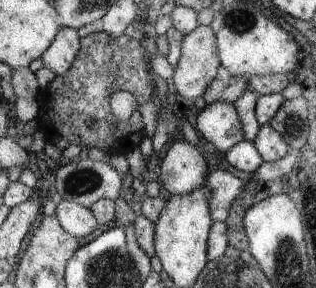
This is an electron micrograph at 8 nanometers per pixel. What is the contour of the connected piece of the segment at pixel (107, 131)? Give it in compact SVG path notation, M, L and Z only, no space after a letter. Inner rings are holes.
M102 31L82 37L80 50L73 60L72 68L64 76L54 78L43 90L43 103L40 106L37 119L42 122L41 126L47 135L47 141L56 144L61 150L65 150L71 144L81 144L89 149L97 147L97 149L102 149L111 155L126 155L132 149L139 147L147 136L142 122L142 113L137 109L129 119L118 120L111 113L109 97L114 91L123 89L123 91L129 91L137 98L139 106L154 99L156 91L150 61L151 57L141 46L141 43L125 34L117 37L117 39L111 39L110 35ZM57 138L64 139L65 143L59 144L56 141Z

